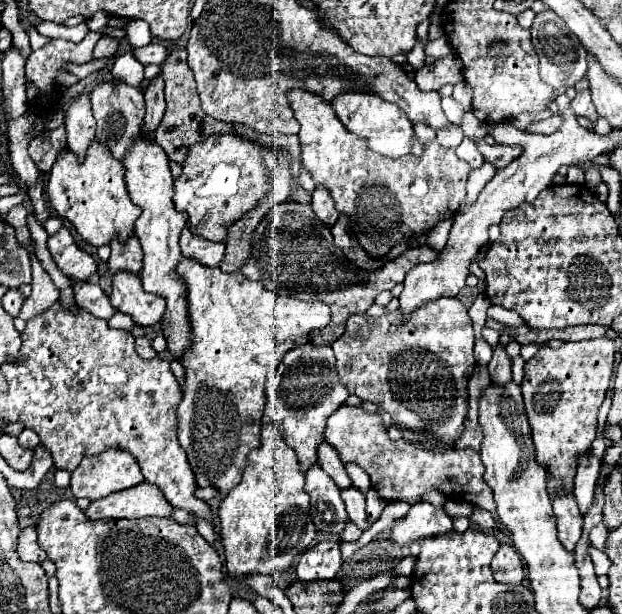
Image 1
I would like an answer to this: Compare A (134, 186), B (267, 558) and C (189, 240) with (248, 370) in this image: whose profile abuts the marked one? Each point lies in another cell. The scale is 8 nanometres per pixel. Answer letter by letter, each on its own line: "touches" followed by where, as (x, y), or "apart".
A: touches (188, 307)
B: touches (247, 462)
C: touches (200, 262)

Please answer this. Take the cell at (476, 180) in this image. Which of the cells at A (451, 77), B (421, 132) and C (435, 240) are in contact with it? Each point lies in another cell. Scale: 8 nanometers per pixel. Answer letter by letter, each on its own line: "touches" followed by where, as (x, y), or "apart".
A: apart
B: apart
C: apart

